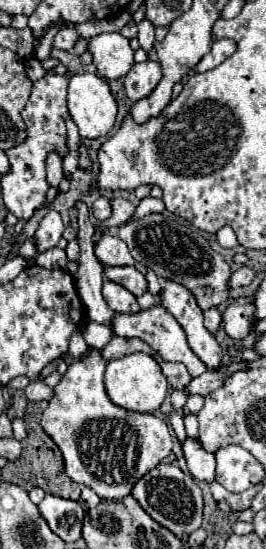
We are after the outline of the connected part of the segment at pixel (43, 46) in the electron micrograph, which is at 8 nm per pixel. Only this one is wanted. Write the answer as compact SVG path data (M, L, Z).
M64 23L64 25L58 25L58 27L52 27L50 31L46 33L44 38L39 42L36 47L35 54L36 58L43 61L50 57L50 43L52 43L52 35L60 29L60 27L70 27L70 23Z

